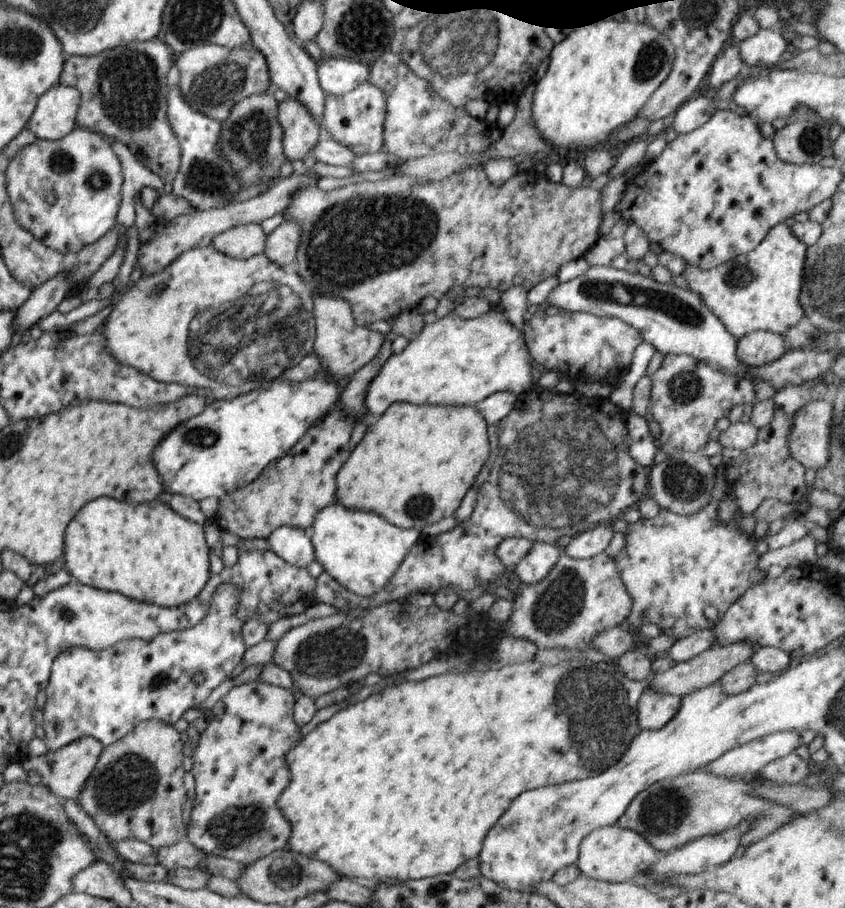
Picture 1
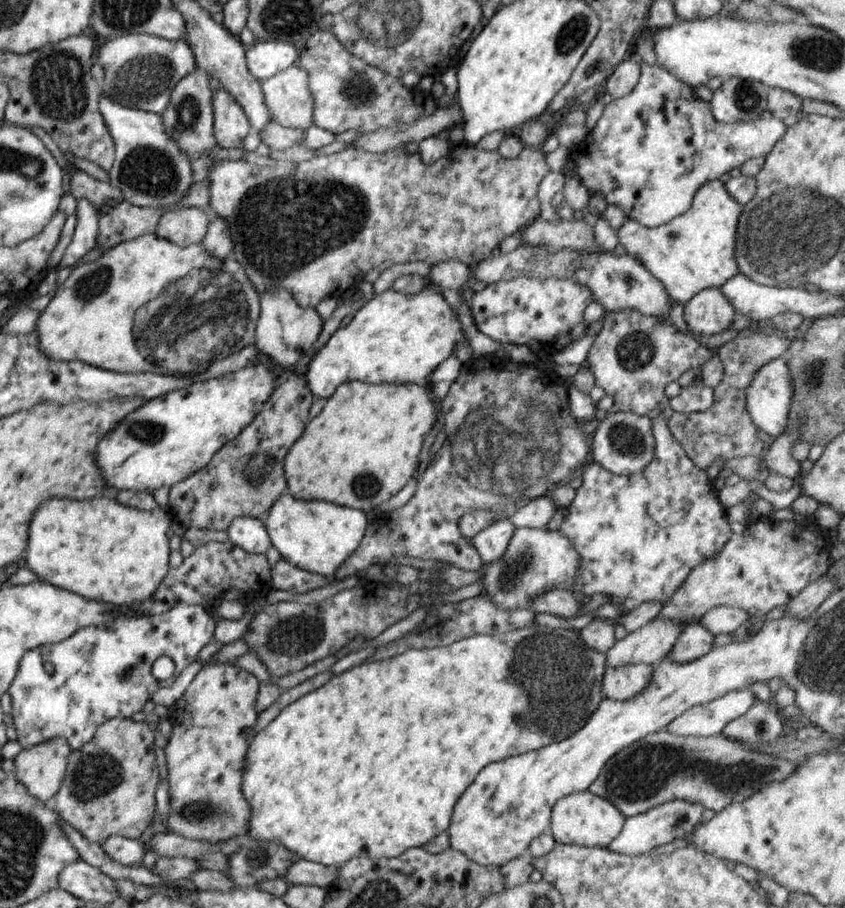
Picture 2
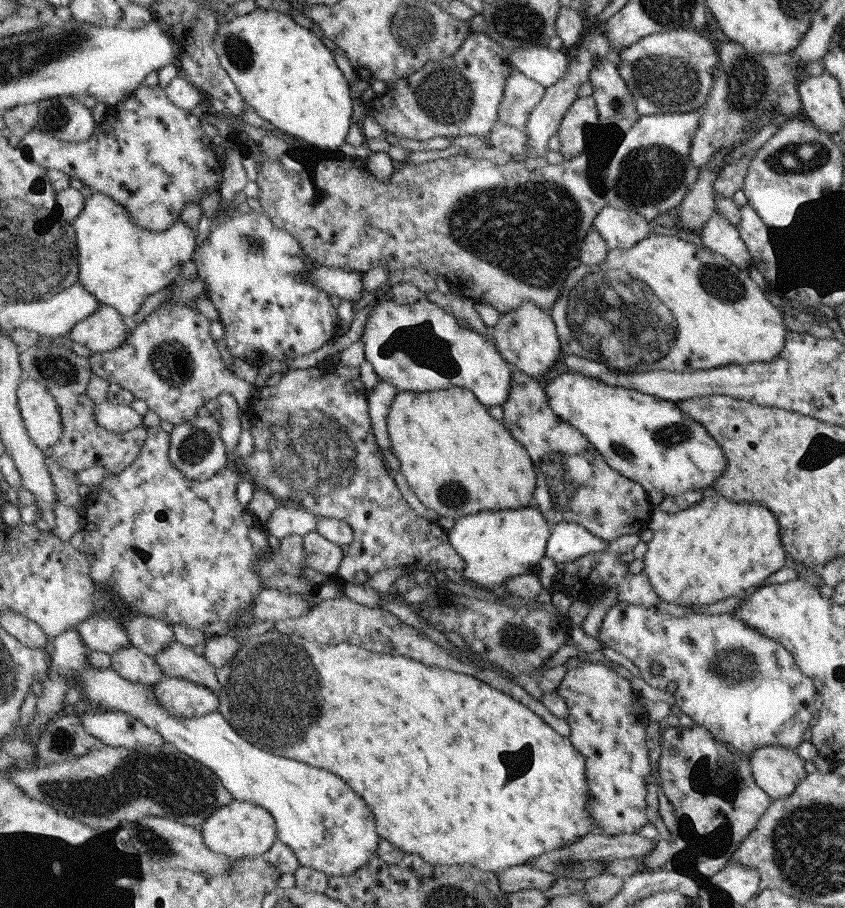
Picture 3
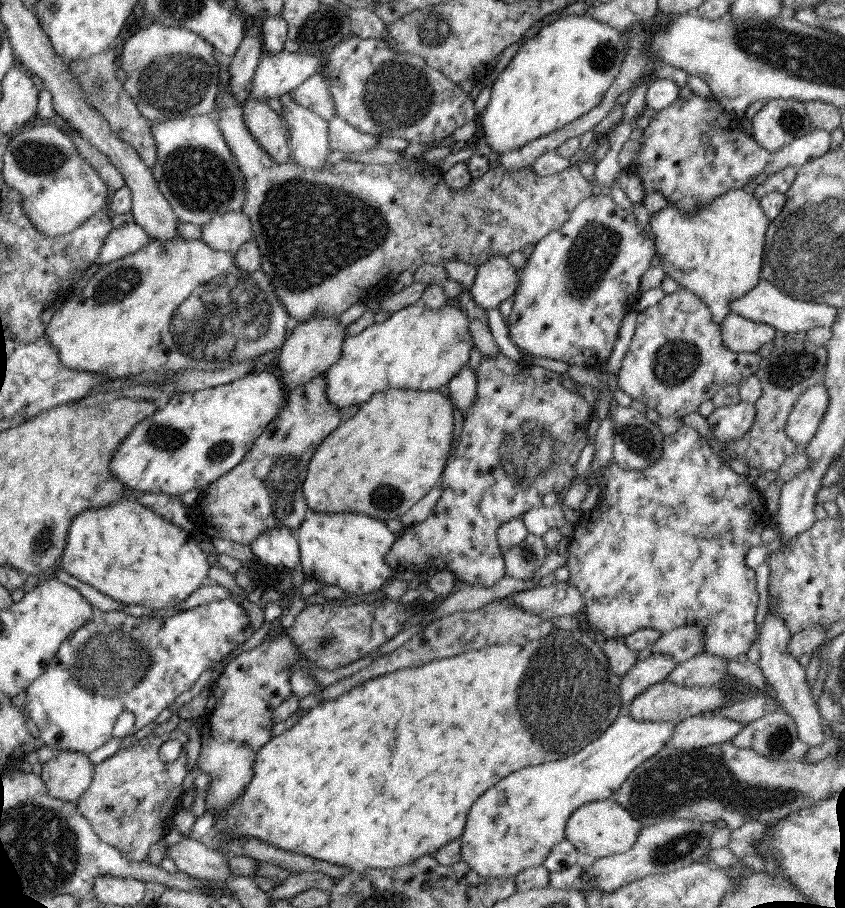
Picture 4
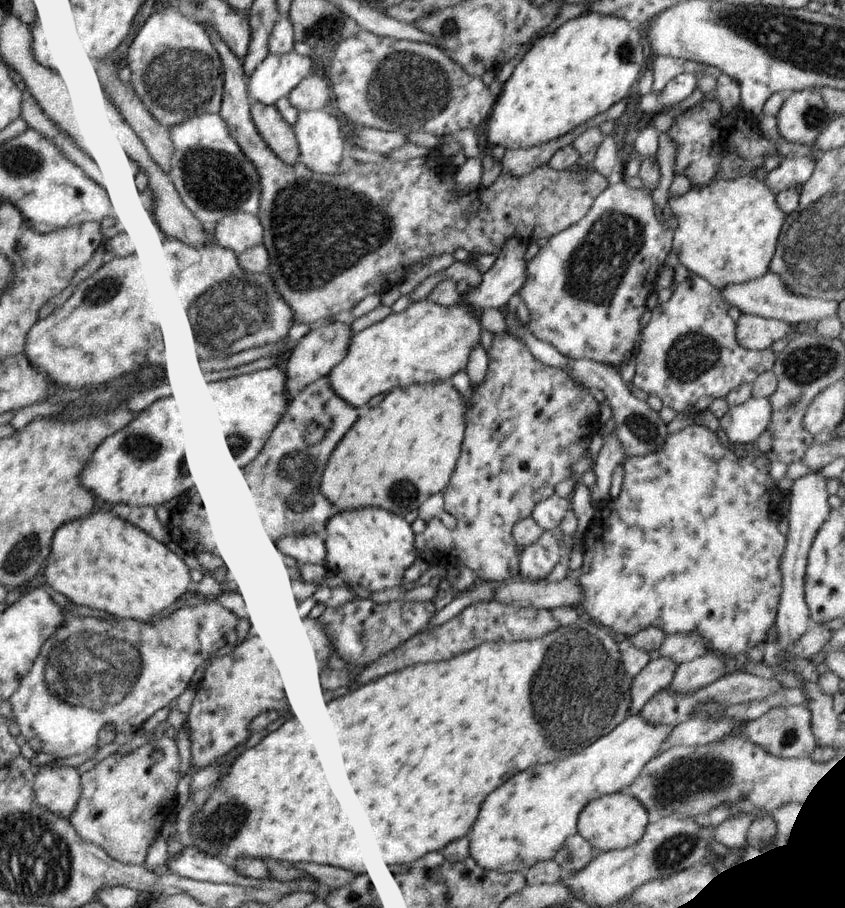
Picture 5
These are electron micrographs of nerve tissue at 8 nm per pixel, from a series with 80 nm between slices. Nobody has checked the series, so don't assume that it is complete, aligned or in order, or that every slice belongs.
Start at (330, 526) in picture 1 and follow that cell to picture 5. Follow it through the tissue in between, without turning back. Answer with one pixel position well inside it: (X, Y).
(372, 548)

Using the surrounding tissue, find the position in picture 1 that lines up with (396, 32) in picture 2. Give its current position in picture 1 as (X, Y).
(467, 57)

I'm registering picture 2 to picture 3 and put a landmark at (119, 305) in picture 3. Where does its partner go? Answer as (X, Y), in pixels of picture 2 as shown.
(691, 291)

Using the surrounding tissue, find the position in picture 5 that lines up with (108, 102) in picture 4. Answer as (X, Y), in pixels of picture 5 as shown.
(121, 97)

